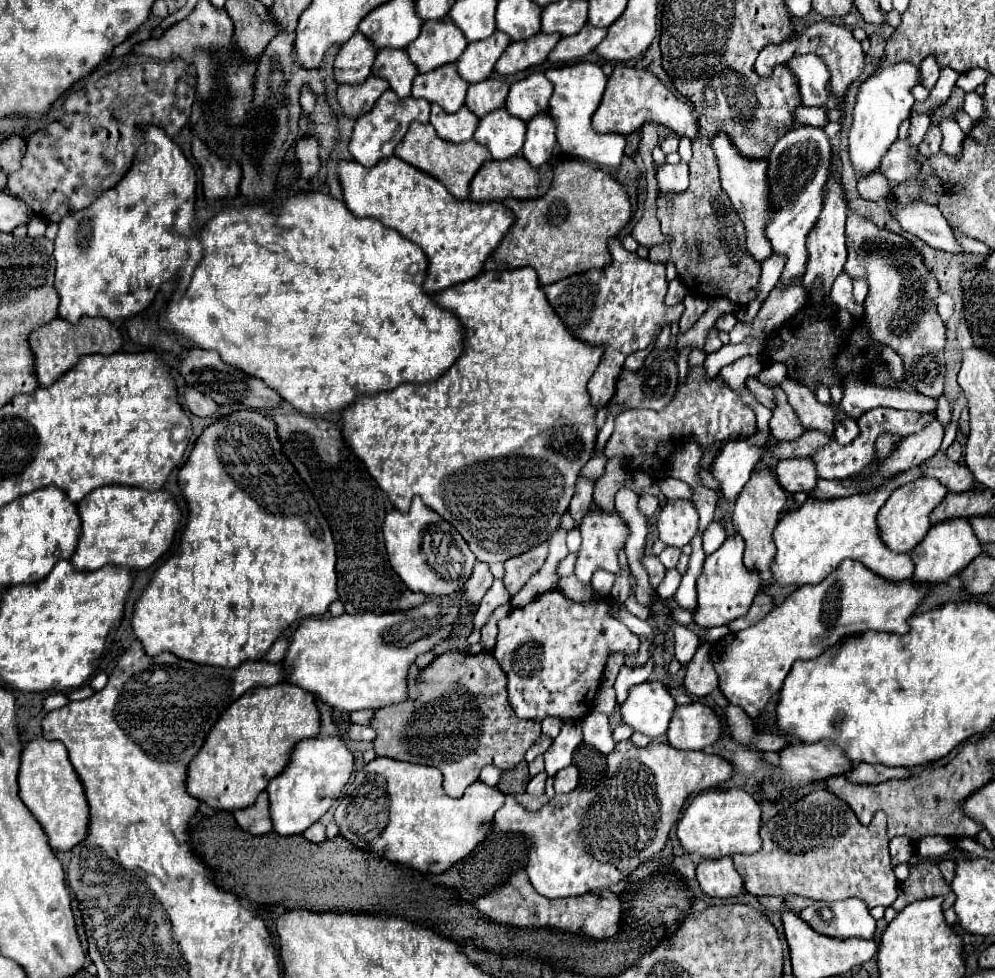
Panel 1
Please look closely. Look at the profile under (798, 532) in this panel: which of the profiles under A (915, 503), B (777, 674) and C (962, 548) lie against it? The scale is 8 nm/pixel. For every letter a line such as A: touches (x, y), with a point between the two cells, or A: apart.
A: touches (881, 508)
B: touches (865, 565)
C: touches (913, 564)

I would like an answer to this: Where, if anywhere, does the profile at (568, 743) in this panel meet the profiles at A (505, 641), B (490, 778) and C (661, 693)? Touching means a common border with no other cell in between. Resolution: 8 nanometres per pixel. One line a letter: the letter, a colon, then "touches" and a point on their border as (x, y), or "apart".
A: touches (572, 719)
B: apart
C: apart

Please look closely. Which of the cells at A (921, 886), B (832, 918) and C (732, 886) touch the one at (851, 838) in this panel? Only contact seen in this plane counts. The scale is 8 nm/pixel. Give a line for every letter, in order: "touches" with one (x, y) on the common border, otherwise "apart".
A: touches (896, 894)
B: touches (846, 898)
C: touches (739, 873)

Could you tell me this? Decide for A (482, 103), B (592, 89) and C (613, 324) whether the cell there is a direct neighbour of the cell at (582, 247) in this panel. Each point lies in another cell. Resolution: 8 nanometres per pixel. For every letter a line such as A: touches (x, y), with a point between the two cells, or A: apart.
A: apart
B: touches (588, 161)
C: touches (591, 269)

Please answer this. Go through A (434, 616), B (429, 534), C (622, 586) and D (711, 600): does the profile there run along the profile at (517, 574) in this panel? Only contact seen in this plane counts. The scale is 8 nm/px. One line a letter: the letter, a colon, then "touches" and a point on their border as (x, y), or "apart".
A: apart
B: apart
C: apart
D: apart

